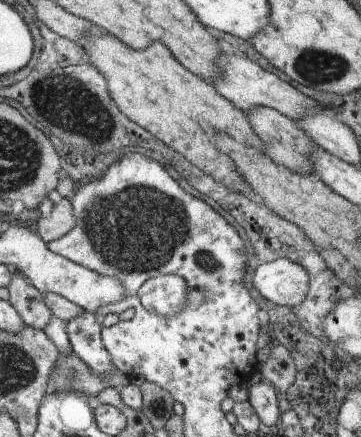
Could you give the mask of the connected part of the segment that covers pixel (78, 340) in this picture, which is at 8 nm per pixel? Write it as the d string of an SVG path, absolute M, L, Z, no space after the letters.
M84 310L80 316L66 323L72 351L92 368L94 374L104 376L117 370L101 339L103 326L97 322L97 315Z

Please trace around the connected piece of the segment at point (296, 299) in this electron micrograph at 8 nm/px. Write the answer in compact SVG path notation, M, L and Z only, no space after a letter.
M284 257L258 265L252 284L266 300L278 306L299 306L309 291L304 266Z

